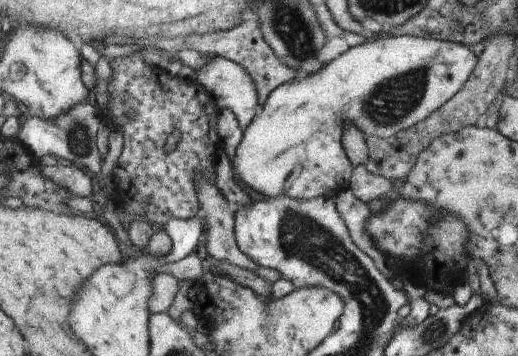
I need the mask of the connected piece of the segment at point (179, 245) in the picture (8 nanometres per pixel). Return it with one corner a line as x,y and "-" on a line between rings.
171,219
163,226
164,231
173,241
171,251
165,256
163,263
173,263
194,253
207,231
207,219

